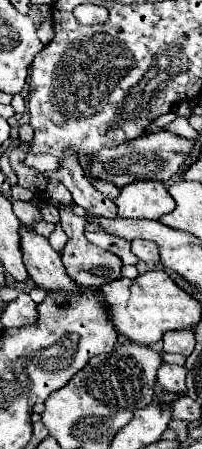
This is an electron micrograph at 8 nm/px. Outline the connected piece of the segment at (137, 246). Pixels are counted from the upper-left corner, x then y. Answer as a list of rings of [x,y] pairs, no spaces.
[[[133,240],[131,242],[131,252],[143,260],[143,262],[153,262],[157,264],[159,262],[159,250],[153,242],[147,242],[147,240]]]

